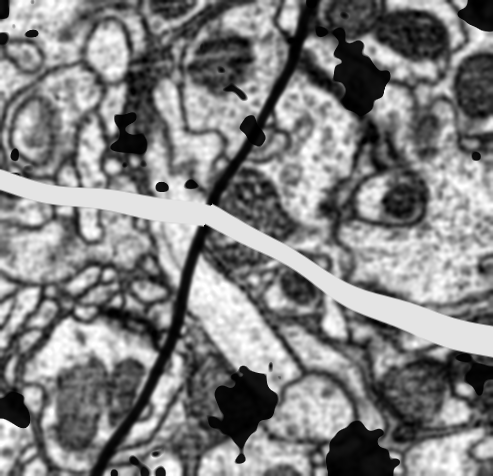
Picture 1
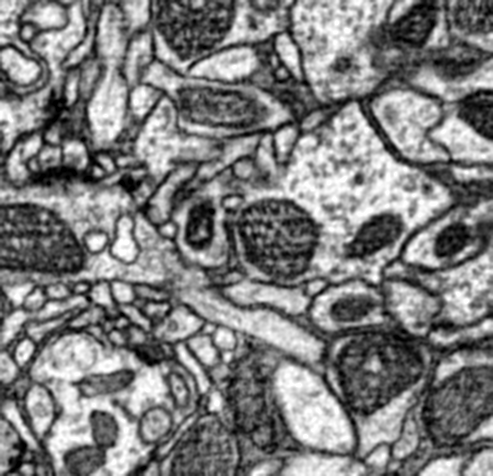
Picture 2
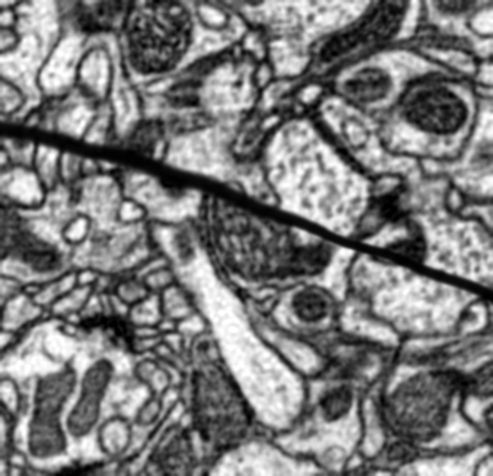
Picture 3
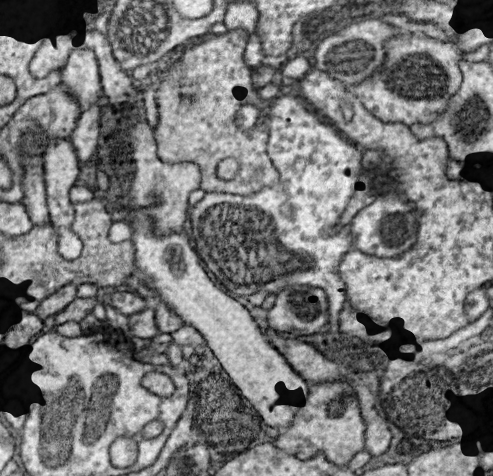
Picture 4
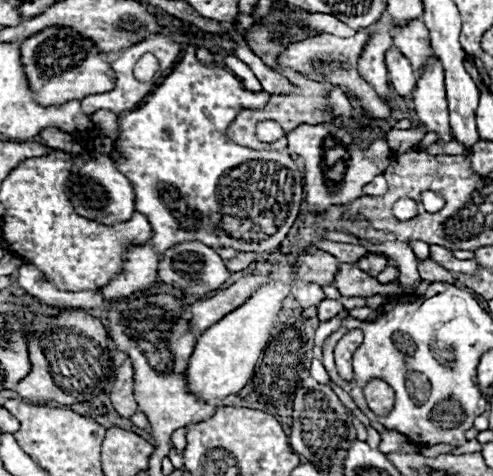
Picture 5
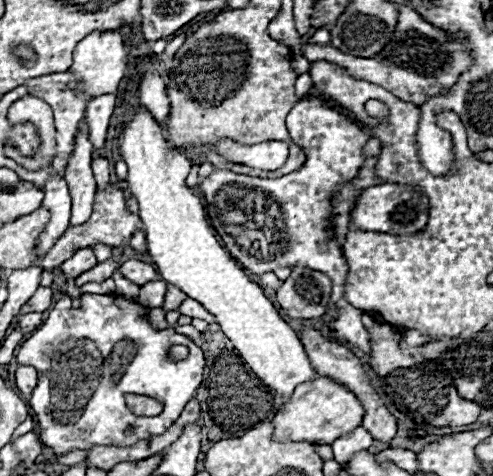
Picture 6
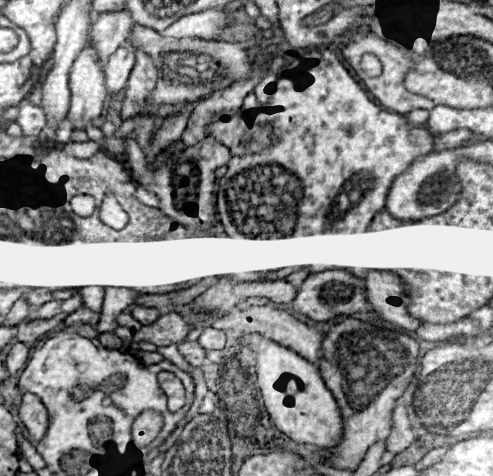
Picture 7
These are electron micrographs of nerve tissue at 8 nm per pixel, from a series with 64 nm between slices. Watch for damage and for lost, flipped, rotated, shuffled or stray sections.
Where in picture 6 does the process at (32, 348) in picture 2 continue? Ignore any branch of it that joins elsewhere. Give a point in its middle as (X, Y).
(29, 323)

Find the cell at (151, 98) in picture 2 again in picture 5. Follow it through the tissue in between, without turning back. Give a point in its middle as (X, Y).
(399, 70)

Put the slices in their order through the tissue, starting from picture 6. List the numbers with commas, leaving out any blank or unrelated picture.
6, 1, 4, 3, 5, 7, 2

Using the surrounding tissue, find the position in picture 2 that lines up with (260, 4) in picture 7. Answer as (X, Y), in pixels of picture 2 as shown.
(283, 49)

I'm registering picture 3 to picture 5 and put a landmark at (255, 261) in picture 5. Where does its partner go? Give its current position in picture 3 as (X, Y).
(249, 297)

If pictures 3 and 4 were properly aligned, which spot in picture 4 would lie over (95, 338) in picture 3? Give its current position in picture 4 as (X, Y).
(98, 353)

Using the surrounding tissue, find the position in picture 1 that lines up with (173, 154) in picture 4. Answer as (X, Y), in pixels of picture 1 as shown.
(203, 124)

